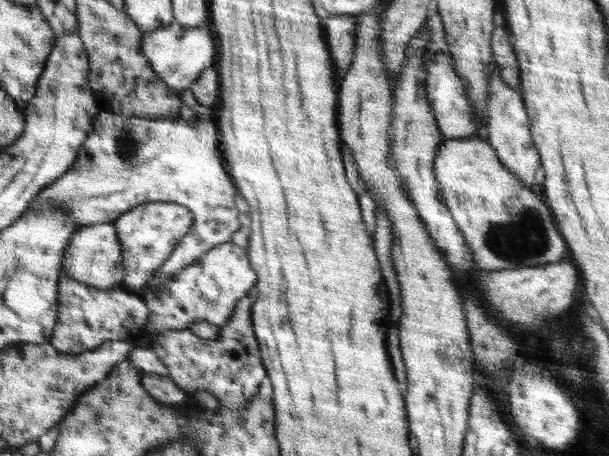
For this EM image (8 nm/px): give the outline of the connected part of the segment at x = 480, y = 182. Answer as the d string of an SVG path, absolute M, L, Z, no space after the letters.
M444 139L436 152L432 171L443 202L470 247L475 270L536 267L561 261L570 253L545 198L532 193L519 177L506 169L486 139Z

